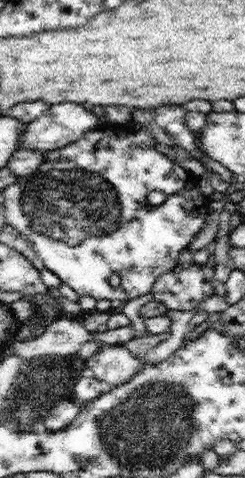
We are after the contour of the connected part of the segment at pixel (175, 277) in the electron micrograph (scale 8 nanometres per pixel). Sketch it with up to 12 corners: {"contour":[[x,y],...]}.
{"contour":[[179,264],[151,294],[168,310],[192,311],[215,293],[214,268]]}

